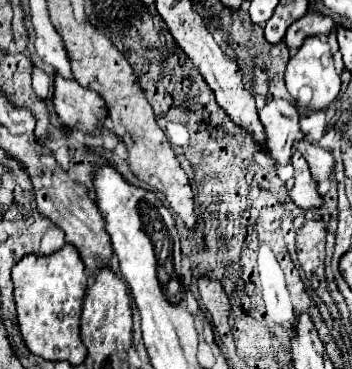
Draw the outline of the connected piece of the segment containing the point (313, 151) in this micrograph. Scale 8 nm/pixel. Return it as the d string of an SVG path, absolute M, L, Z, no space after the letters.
M308 140L296 142L296 148L306 158L308 166L310 166L310 172L312 172L312 178L318 184L328 182L332 178L332 174L334 174L334 158L332 158L332 154L328 150L320 148L320 146L314 146Z

